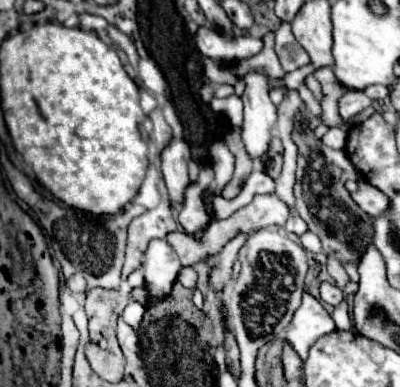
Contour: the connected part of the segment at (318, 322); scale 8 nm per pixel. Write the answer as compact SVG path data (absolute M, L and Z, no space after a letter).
M308 290L302 294L302 304L294 312L290 326L286 328L286 340L298 350L298 356L306 360L308 348L324 334L336 330L332 316L324 310L320 300L316 300Z

